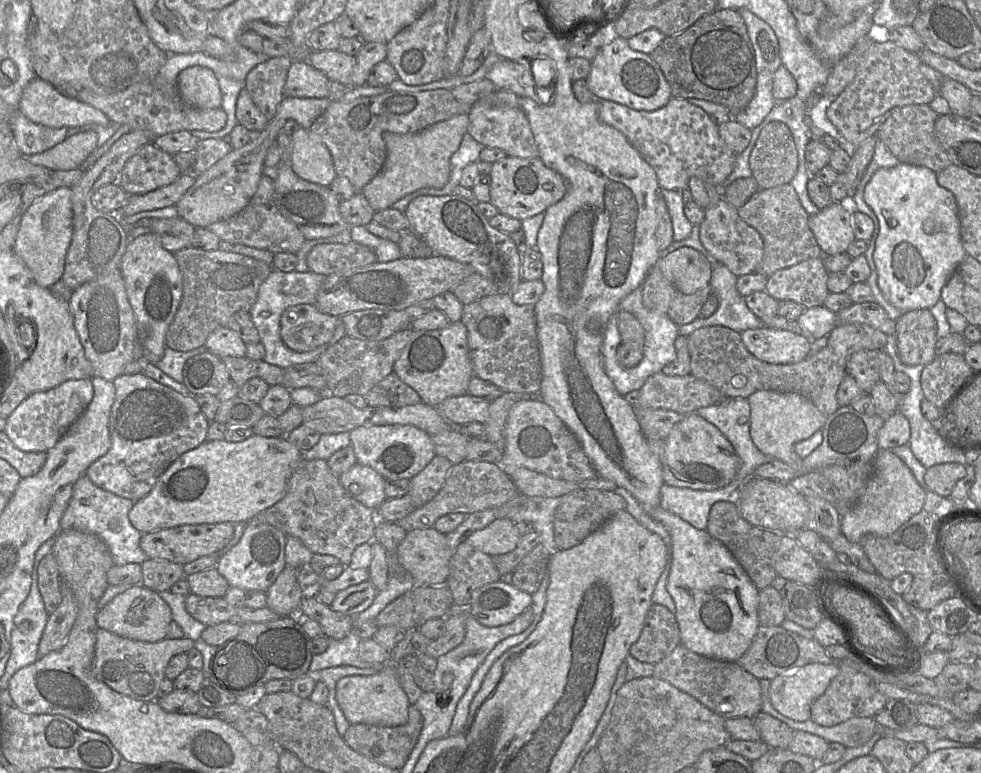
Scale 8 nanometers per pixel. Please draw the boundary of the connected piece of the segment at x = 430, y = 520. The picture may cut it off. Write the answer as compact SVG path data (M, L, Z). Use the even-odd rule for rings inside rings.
M464 460L461 463L453 464L448 470L445 482L438 493L426 504L416 508L402 519L395 521L406 532L415 529L426 529L434 527L436 520L450 513L471 514L485 509L503 505L519 493L513 480L500 467L499 463L490 463L476 460Z

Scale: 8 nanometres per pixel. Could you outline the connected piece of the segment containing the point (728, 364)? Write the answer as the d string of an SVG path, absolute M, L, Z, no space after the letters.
M838 324L828 335L827 345L816 354L793 364L771 364L759 360L748 351L741 333L725 326L707 326L688 335L690 374L730 398L748 398L759 390L798 392L828 417L840 407L837 391L847 374L848 358L859 350L885 350L887 339L887 334L866 324Z

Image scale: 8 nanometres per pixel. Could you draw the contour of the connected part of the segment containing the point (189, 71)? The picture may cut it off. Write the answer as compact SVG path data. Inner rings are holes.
M192 66L183 70L176 79L176 87L182 101L190 107L210 110L222 105L219 79L209 68Z

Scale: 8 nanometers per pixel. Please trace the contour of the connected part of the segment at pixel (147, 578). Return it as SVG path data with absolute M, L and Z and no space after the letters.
M146 559L142 564L142 585L156 592L170 591L172 585L186 577L181 564L164 559Z

